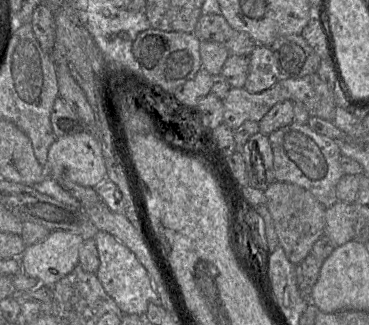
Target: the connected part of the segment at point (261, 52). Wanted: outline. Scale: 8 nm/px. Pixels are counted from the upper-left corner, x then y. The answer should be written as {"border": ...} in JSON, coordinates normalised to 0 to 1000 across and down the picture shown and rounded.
{"border":[[[696,135],[675,172],[675,225],[659,271],[675,286],[705,286],[759,243],[753,194],[732,142]]]}

